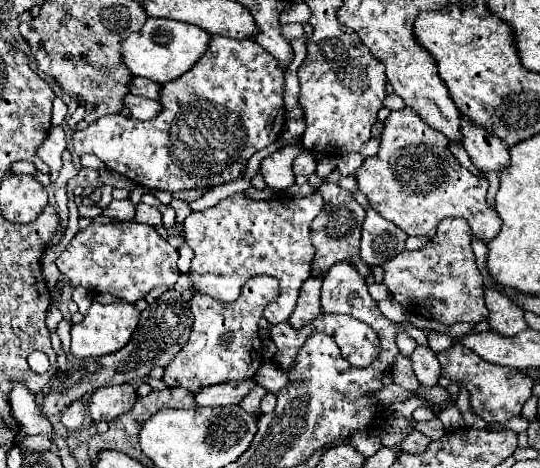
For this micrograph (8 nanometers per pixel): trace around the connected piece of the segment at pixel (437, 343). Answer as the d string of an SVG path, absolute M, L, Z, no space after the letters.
M433 331L427 332L427 339L428 339L430 348L434 352L440 352L444 349L452 347L455 345L455 342L457 342L455 338L452 338L445 334L436 333Z

